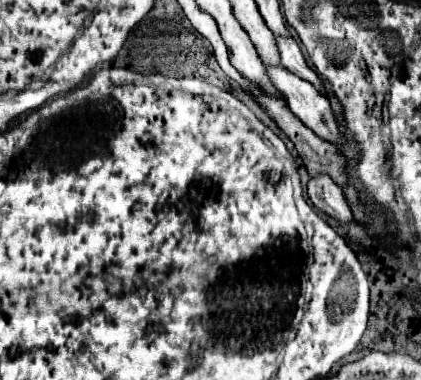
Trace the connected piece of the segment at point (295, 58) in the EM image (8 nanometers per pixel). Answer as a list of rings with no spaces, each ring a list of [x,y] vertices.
[[[276,37],[276,43],[278,43],[280,55],[282,55],[282,65],[284,65],[290,73],[302,77],[304,81],[310,81],[322,95],[326,95],[322,79],[320,79],[318,73],[306,63],[306,59],[304,59],[304,55],[302,55],[298,43],[296,43],[294,39],[286,39],[286,37]]]

